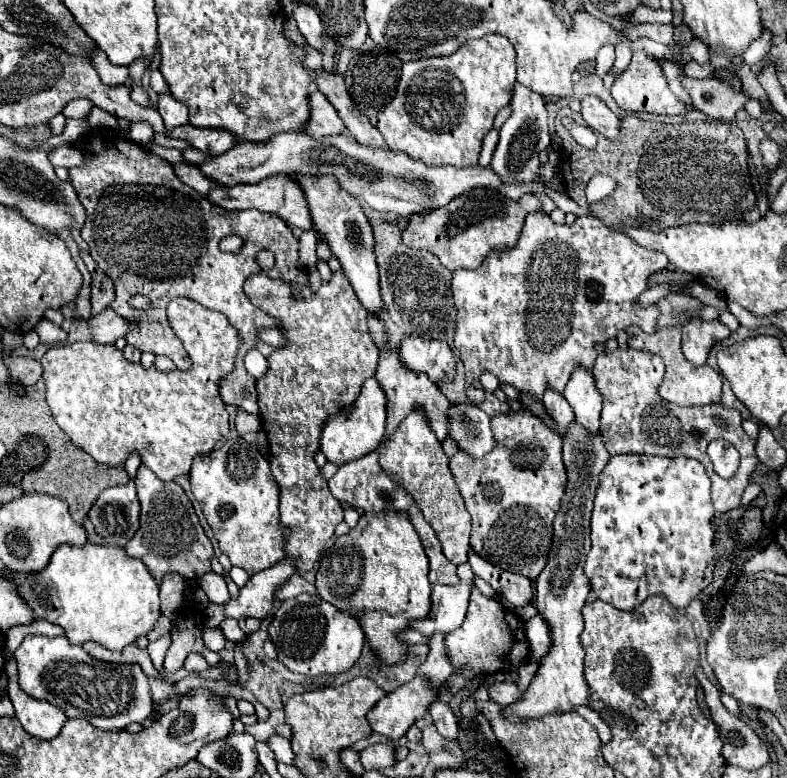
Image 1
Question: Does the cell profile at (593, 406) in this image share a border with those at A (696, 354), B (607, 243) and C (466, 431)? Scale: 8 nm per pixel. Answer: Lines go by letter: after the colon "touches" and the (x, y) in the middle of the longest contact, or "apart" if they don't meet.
A: apart
B: touches (573, 371)
C: apart

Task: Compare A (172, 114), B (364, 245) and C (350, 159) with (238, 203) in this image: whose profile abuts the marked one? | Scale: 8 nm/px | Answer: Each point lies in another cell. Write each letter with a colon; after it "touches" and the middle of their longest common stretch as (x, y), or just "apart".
A: apart
B: touches (305, 200)
C: touches (261, 179)

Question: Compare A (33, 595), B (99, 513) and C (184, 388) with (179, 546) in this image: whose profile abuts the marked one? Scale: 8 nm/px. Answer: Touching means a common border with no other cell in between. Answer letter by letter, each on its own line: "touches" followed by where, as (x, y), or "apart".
A: touches (142, 563)
B: touches (139, 513)
C: touches (156, 474)

